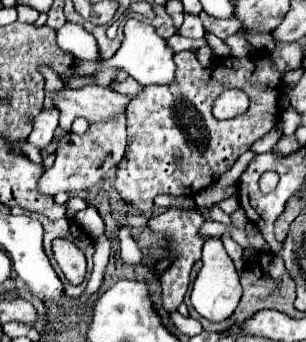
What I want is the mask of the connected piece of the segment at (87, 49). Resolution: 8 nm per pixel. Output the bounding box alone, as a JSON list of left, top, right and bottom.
[56,22,99,60]

